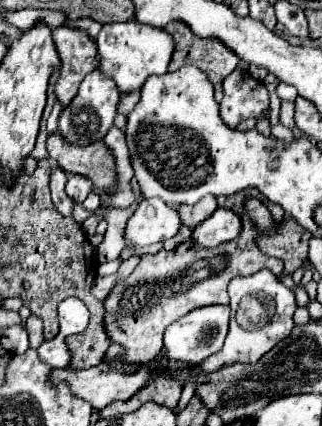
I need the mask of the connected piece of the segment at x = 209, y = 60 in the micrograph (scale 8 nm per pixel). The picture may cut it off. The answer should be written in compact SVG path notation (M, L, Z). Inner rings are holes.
M169 23L167 33L175 39L175 53L169 63L169 73L181 69L183 65L195 65L207 73L209 81L215 85L215 99L223 99L223 79L237 67L239 57L229 51L221 41L201 39L185 23Z

